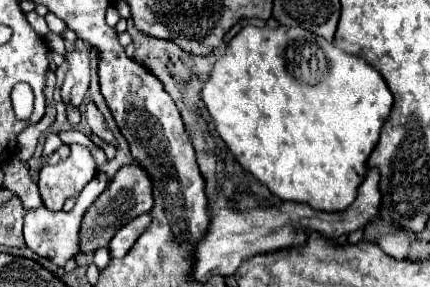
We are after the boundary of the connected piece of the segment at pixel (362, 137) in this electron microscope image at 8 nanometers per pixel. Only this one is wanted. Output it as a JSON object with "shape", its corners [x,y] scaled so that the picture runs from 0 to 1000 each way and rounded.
{"shape":[[[586,87],[567,94],[530,150],[526,185],[502,213],[502,226],[488,254],[488,275],[470,303],[470,345],[474,345],[493,415],[502,429],[502,449],[507,449],[512,477],[526,491],[535,533],[549,547],[549,561],[572,596],[581,596],[605,638],[614,638],[628,659],[628,672],[637,672],[656,700],[712,707],[712,714],[726,714],[726,728],[735,728],[735,735],[763,735],[763,742],[800,735],[828,693],[833,652],[851,617],[856,547],[860,547],[865,519],[874,512],[884,443],[888,443],[888,429],[898,422],[898,408],[907,401],[907,380],[912,380],[912,324],[902,317],[888,261],[874,240],[865,240],[847,206],[823,199],[814,185],[800,185],[777,150],[763,150],[758,136],[749,136],[749,129],[721,115],[721,108],[707,108],[702,94],[660,94],[660,87],[651,87],[642,101],[628,101],[628,94],[600,101],[600,94],[586,94]]]}

